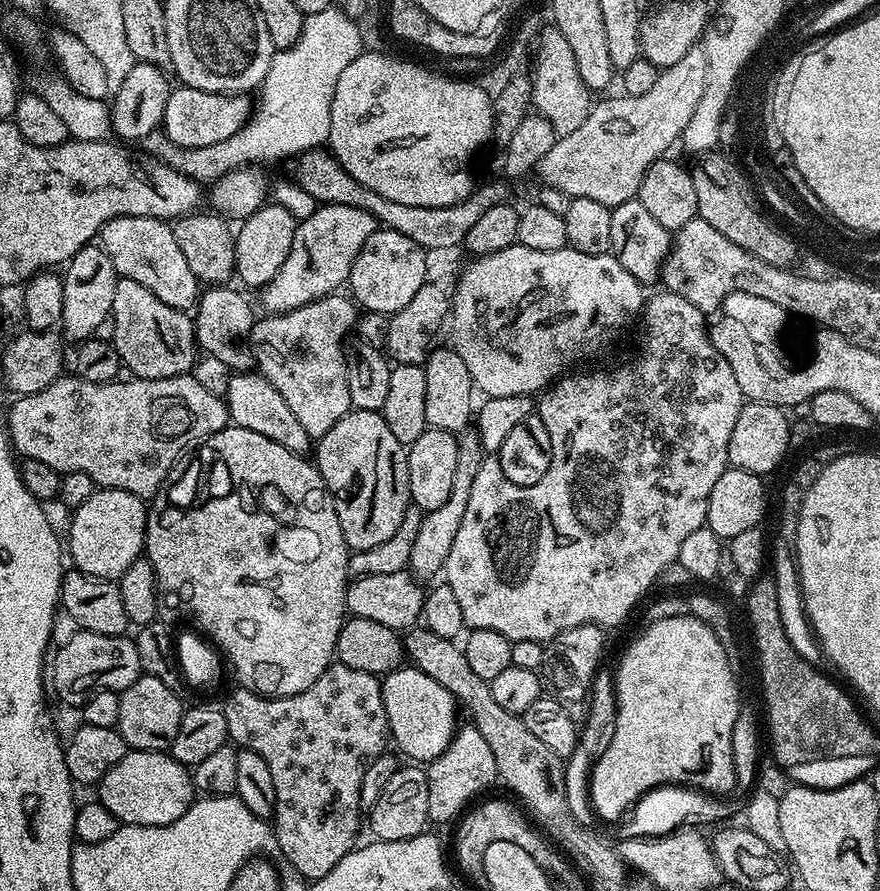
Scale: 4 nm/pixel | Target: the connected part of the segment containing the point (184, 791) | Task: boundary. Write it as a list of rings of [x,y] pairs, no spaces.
[[[125,751],[122,759],[114,766],[110,766],[110,770],[106,770],[106,774],[99,782],[98,791],[100,791],[98,793],[100,804],[106,806],[106,810],[110,810],[110,814],[114,814],[114,818],[118,818],[121,825],[162,826],[169,824],[182,818],[182,814],[186,814],[186,810],[192,805],[194,799],[191,771],[176,761],[167,751]]]

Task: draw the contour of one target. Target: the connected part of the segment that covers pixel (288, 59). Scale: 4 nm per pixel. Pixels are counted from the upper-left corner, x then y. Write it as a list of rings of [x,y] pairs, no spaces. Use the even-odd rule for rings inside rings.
[[[338,6],[307,13],[298,42],[294,42],[294,46],[289,48],[279,49],[273,55],[270,70],[258,89],[259,95],[261,94],[260,104],[258,100],[247,122],[234,134],[230,134],[230,138],[222,142],[214,142],[214,146],[183,148],[165,138],[163,131],[157,130],[145,137],[142,141],[143,147],[148,147],[155,159],[186,174],[197,184],[208,186],[236,168],[265,166],[264,164],[272,164],[275,160],[289,159],[291,161],[303,152],[327,145],[330,134],[330,106],[334,102],[334,86],[338,86],[338,78],[342,78],[342,70],[346,70],[346,66],[350,66],[350,62],[354,62],[354,58],[358,58],[365,47],[364,40],[360,37],[360,28],[356,24],[359,23],[353,17],[346,15]]]

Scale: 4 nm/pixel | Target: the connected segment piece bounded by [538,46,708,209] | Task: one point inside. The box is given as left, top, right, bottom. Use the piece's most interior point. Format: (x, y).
(606, 158)

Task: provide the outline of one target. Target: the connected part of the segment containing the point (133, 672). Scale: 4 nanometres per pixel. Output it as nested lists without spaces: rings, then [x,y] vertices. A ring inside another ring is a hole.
[[[83,630],[73,633],[57,650],[56,657],[50,660],[50,688],[56,691],[62,703],[82,706],[95,692],[125,692],[142,675],[135,639],[127,635],[107,636]]]

